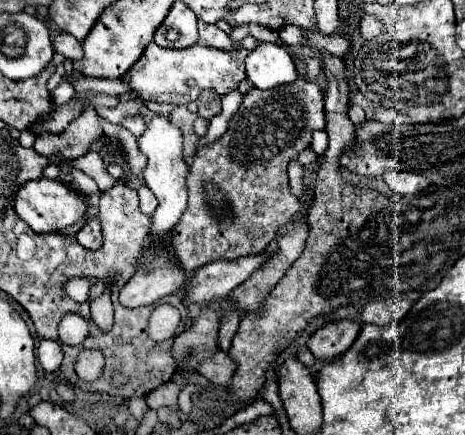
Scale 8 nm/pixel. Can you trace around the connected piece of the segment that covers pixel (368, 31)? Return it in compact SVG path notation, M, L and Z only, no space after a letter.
M363 16L361 20L361 36L365 40L371 40L371 38L377 38L377 34L381 34L381 20L377 16Z

